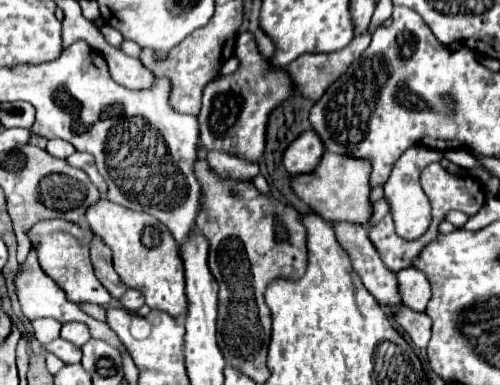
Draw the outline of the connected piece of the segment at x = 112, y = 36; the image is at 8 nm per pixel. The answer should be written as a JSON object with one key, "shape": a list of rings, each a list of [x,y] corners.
{"shape":[[[103,26],[101,32],[103,32],[103,38],[105,38],[113,48],[121,48],[123,36],[121,36],[117,30],[113,30],[113,28],[109,28],[109,26]]]}

